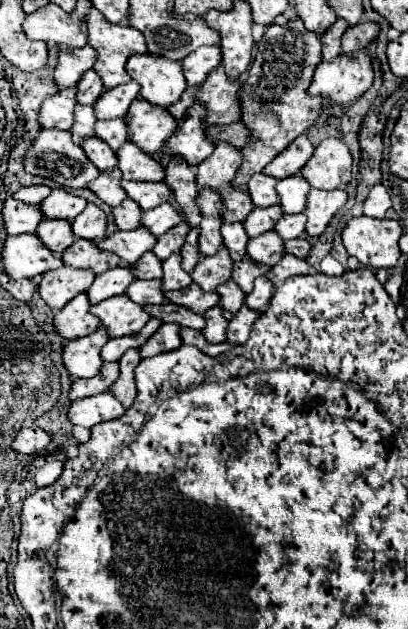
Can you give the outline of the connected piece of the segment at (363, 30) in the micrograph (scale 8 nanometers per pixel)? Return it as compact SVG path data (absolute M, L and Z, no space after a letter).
M369 21L349 27L341 37L341 55L351 55L355 51L365 49L377 37L377 33L379 33L379 25Z

